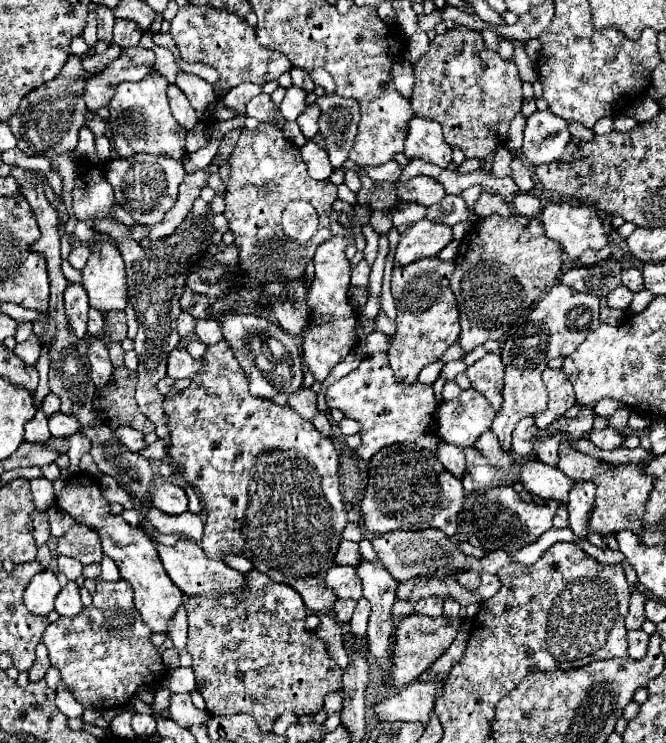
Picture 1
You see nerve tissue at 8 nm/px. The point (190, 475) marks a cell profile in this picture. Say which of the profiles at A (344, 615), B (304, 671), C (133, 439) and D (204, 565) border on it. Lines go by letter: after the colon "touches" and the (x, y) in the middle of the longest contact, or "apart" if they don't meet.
A: touches (334, 607)
B: touches (285, 584)
C: apart
D: touches (205, 553)

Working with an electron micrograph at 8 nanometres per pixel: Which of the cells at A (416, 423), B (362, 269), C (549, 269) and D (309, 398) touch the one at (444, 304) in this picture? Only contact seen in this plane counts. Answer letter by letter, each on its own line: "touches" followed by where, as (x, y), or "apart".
A: touches (395, 375)
B: apart
C: touches (455, 300)
D: apart

